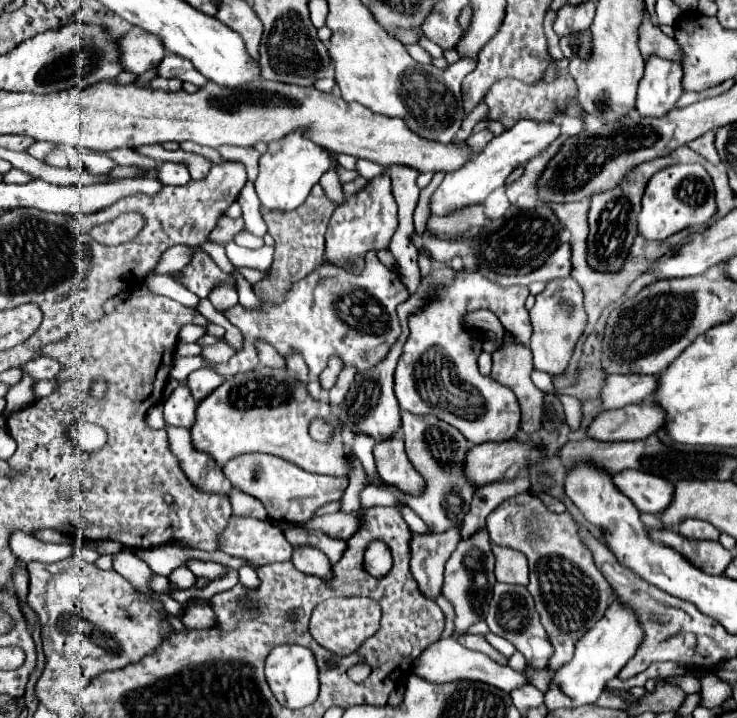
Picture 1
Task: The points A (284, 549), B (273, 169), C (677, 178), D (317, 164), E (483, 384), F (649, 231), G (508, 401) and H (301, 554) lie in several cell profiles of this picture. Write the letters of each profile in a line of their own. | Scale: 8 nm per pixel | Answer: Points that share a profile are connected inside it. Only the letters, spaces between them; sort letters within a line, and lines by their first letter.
A
B D
C F
E G
H

